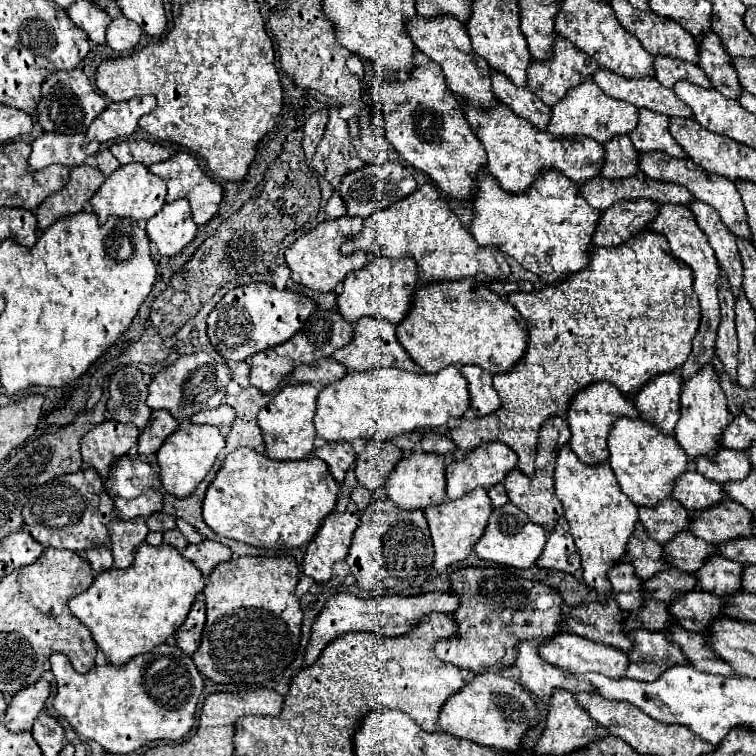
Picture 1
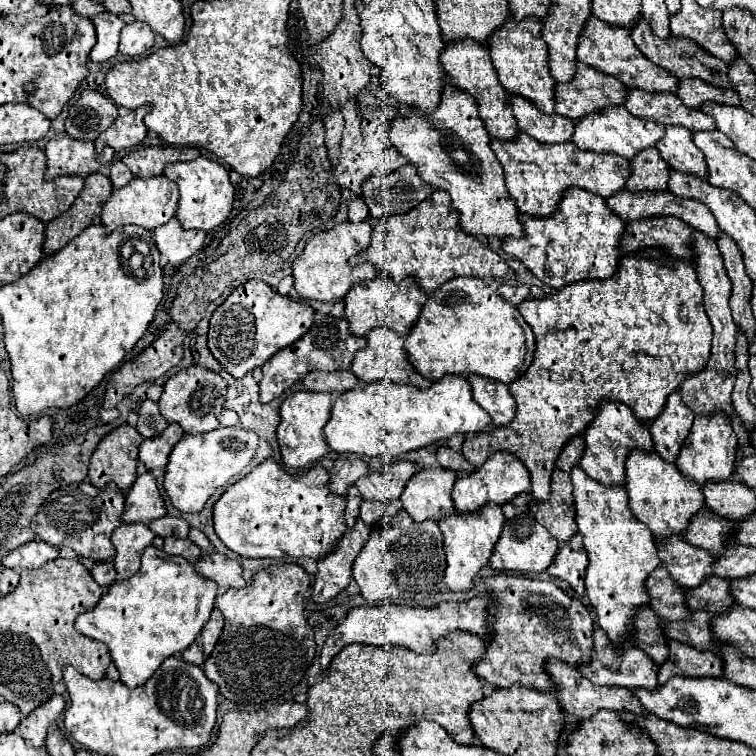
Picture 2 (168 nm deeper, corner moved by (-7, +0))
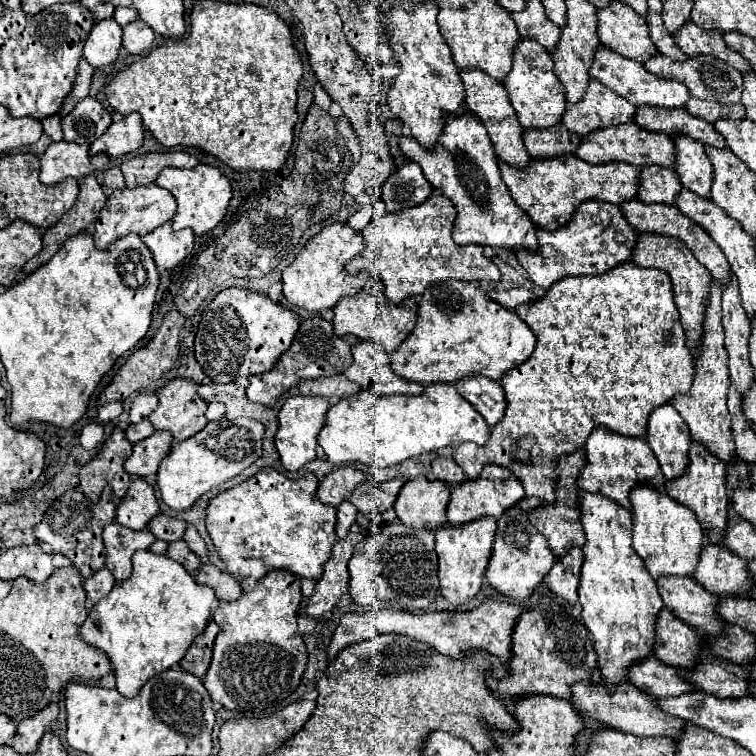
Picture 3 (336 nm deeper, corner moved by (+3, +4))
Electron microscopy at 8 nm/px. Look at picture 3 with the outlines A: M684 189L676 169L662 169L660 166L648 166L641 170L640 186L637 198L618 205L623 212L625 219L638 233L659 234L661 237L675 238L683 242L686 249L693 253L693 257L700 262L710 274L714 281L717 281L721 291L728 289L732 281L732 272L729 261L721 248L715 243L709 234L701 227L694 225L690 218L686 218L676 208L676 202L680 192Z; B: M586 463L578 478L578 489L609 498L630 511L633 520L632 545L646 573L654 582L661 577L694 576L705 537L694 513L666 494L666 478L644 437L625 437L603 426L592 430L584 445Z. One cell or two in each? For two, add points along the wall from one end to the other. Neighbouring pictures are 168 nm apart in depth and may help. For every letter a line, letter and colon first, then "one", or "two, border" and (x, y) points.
A: two, border (637, 198), (646, 204), (675, 206)
B: two, border (665, 493), (659, 492), (651, 485), (638, 485), (629, 494), (631, 511)

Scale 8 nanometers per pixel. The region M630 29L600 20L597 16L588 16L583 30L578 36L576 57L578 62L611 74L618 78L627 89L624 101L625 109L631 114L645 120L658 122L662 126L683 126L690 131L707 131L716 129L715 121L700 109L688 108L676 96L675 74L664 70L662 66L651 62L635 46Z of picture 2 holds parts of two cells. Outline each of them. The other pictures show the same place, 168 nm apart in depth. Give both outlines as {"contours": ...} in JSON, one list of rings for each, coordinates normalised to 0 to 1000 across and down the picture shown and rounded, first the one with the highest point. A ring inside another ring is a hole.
{"contours":[[[[778,21],[772,29],[771,40],[765,48],[762,75],[765,82],[795,93],[800,98],[808,98],[827,112],[828,118],[854,119],[856,123],[890,122],[894,123],[897,104],[893,98],[878,93],[876,87],[861,82],[851,69],[840,61],[835,50],[833,38],[794,26],[790,21]]],[[[829,118],[827,144],[853,159],[876,167],[903,167],[913,173],[947,171],[946,160],[926,144],[910,143],[890,122],[856,123],[854,119]]]]}

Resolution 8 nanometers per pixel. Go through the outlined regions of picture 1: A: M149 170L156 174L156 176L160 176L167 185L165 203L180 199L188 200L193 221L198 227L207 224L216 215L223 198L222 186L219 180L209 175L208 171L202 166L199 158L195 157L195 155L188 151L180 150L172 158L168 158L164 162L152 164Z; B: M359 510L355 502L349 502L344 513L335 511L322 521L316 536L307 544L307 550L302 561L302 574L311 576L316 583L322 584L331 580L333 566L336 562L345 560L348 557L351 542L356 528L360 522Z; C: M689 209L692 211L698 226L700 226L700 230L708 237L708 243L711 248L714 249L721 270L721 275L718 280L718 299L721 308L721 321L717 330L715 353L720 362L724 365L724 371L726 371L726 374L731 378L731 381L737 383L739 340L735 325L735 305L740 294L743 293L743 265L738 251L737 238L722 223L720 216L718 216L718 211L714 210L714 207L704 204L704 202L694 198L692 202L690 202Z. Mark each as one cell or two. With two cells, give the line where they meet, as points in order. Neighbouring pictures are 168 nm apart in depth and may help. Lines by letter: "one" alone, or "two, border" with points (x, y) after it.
A: one
B: one
C: two, border (722, 274), (728, 288), (737, 298)

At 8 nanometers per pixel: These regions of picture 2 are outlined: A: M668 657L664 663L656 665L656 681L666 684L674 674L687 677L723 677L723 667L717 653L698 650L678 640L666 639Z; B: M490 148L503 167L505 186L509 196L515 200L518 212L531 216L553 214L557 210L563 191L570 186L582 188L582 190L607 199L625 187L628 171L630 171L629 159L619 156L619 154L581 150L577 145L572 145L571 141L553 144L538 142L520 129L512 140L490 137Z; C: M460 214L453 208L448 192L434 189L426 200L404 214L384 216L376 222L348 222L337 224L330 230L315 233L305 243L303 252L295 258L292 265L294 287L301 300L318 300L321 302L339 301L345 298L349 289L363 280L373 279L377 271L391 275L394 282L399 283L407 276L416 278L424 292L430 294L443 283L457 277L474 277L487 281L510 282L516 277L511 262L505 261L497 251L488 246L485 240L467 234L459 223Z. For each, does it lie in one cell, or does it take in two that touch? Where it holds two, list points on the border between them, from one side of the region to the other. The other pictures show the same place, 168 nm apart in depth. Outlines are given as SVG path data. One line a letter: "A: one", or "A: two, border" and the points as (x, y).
A: one
B: one
C: two, border (373, 222), (370, 243), (347, 261), (352, 266), (369, 261), (377, 270)

